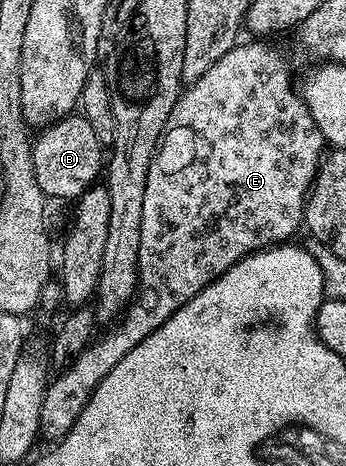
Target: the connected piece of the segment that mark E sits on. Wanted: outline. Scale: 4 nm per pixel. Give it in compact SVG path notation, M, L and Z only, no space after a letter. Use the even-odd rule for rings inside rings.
M239 42L228 53L224 53L224 57L220 57L220 61L216 61L216 65L212 65L212 69L204 72L196 82L189 84L179 94L178 100L166 121L166 130L163 131L161 139L158 140L158 150L154 152L154 160L150 166L148 210L144 213L140 225L138 288L135 289L134 295L127 303L125 311L103 330L107 331L103 335L101 332L97 338L90 342L82 350L80 357L76 357L72 366L61 368L57 372L58 376L55 379L53 376L47 382L44 405L40 405L40 435L43 440L57 441L64 438L72 429L72 425L76 425L76 417L80 417L80 413L84 413L84 405L88 405L88 401L100 385L100 381L104 381L104 377L108 377L108 373L112 373L112 369L116 369L116 365L120 365L120 361L124 361L124 357L128 353L132 353L132 349L136 349L136 345L140 341L144 341L144 337L148 337L148 333L160 329L160 325L164 325L164 321L168 321L168 317L172 317L172 313L176 313L176 309L180 309L180 305L192 301L192 297L196 297L196 293L200 293L212 281L219 279L225 271L232 269L232 265L239 263L251 251L262 251L265 247L281 245L291 238L290 234L297 227L303 226L306 197L310 194L310 185L318 171L318 164L322 162L324 140L316 121L312 121L312 113L308 113L306 102L302 100L295 84L294 87L290 84L290 71L286 68L285 57L276 48L265 47L262 44L265 42L250 42L254 43Z

